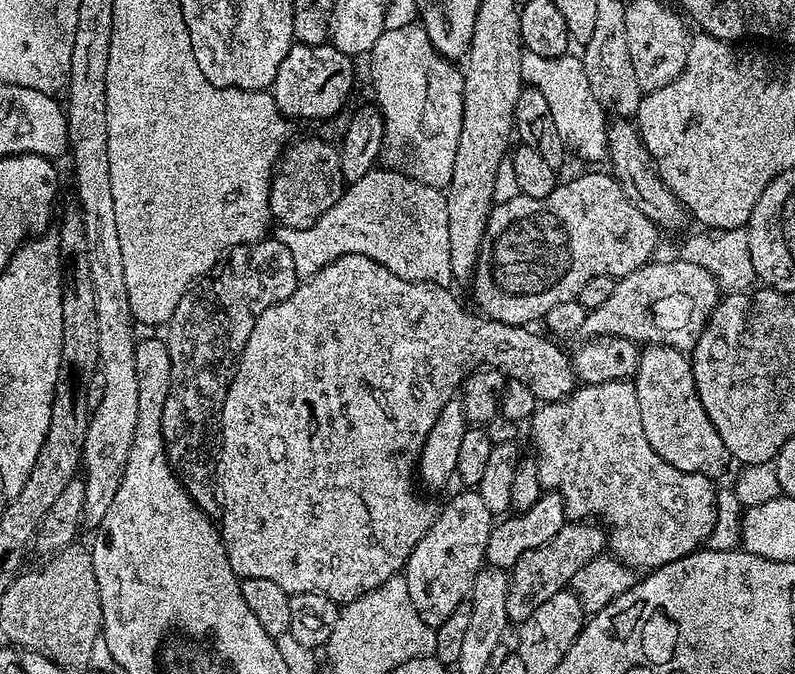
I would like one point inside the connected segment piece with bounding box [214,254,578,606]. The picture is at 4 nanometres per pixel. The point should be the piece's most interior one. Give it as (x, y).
(328, 407)

